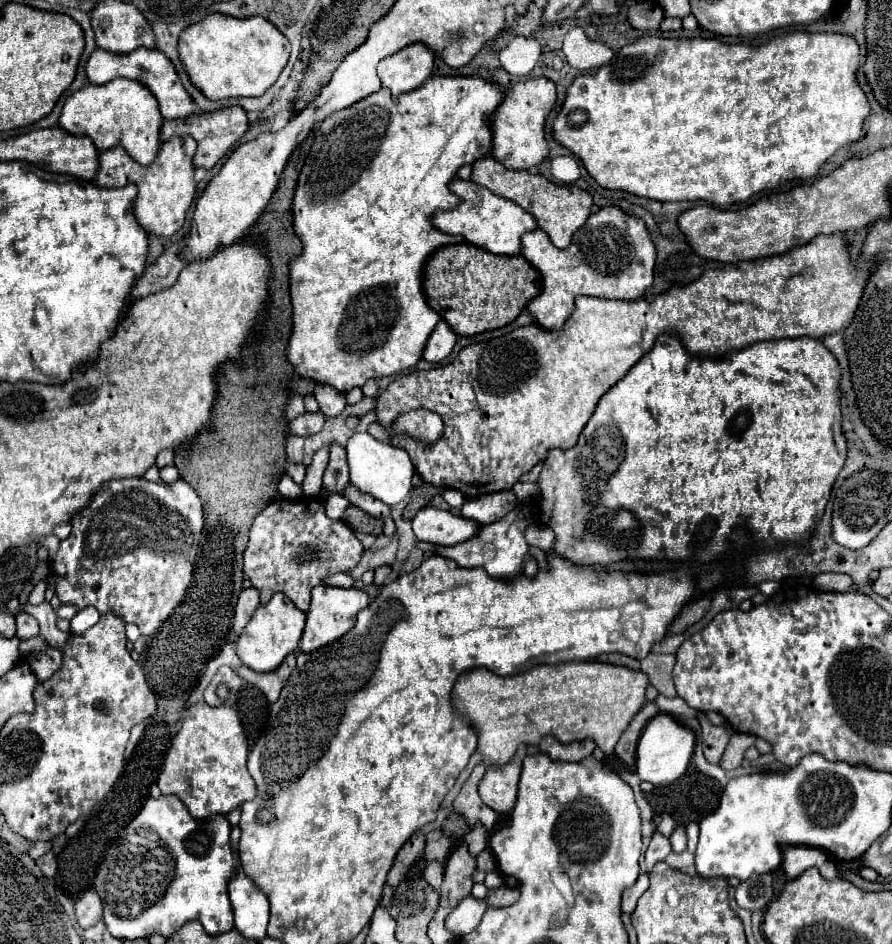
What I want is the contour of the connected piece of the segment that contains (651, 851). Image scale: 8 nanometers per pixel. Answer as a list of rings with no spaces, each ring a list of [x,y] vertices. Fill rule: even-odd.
[[[653,833],[653,839],[651,839],[651,845],[645,853],[645,865],[647,869],[651,869],[657,861],[663,861],[667,855],[671,853],[671,843],[669,843],[669,837],[663,837],[661,833]]]

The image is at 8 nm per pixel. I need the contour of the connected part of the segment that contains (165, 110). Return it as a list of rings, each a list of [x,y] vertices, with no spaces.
[[[139,47],[125,55],[117,55],[117,53],[105,51],[105,49],[95,49],[85,63],[85,73],[87,73],[87,79],[95,85],[109,83],[115,77],[127,77],[127,79],[135,79],[135,81],[143,83],[155,95],[163,119],[183,119],[197,111],[197,105],[183,89],[183,85],[177,77],[177,71],[171,67],[171,61],[167,61],[167,57],[163,57],[163,53],[159,53],[157,49]]]

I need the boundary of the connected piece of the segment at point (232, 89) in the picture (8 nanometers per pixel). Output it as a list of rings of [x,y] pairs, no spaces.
[[[211,13],[179,35],[179,59],[191,83],[211,101],[227,97],[261,97],[281,75],[289,45],[283,33],[263,17],[227,17]]]

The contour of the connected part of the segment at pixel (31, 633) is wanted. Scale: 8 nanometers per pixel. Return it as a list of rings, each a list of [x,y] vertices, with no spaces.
[[[19,613],[17,615],[17,637],[21,639],[31,639],[39,635],[39,623],[27,615],[27,613]]]

